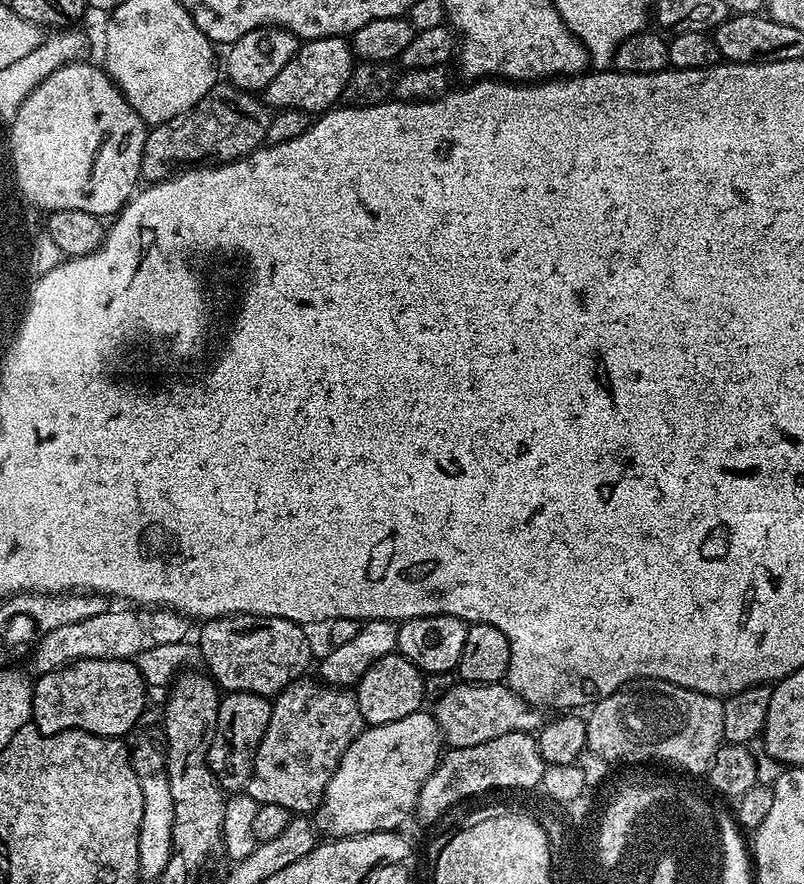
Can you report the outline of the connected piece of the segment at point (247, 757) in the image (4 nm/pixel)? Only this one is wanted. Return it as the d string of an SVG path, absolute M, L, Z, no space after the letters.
M229 692L221 699L218 706L218 726L208 751L208 765L215 772L216 781L225 793L236 794L247 789L248 779L252 776L252 763L262 742L262 734L266 734L266 726L270 726L271 713L272 700L267 696Z

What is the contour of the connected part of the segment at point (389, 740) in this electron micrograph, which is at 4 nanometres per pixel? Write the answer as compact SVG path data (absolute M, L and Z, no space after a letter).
M421 710L398 718L398 722L386 722L365 727L360 735L350 742L342 754L340 764L334 770L330 782L324 791L324 824L332 831L333 837L361 836L367 832L391 832L403 829L408 815L416 811L416 802L426 778L436 769L442 755L442 737L435 715L431 711Z

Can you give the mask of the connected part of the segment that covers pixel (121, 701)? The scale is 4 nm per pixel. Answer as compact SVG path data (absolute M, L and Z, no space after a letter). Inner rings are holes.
M73 660L55 672L43 673L33 683L31 723L47 736L77 728L124 738L144 712L144 692L144 678L132 660Z

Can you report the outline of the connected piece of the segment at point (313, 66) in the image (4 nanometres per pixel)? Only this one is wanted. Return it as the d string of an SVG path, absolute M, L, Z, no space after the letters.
M327 36L303 41L297 47L294 58L265 86L262 99L269 109L293 108L309 114L323 114L341 99L354 69L354 53L343 36Z

